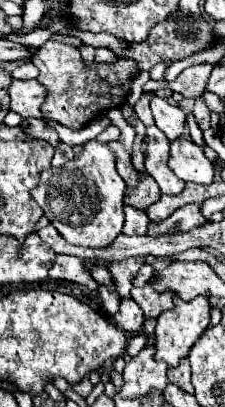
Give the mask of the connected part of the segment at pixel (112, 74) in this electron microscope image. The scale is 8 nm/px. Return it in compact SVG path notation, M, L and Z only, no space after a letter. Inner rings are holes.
M45 42L35 54L33 64L39 68L37 80L49 90L45 104L41 106L43 118L49 118L57 124L63 124L71 130L81 130L95 114L105 114L109 108L121 106L123 98L131 90L133 78L139 74L135 62L119 60L115 66L109 64L83 64L79 48L63 42Z

